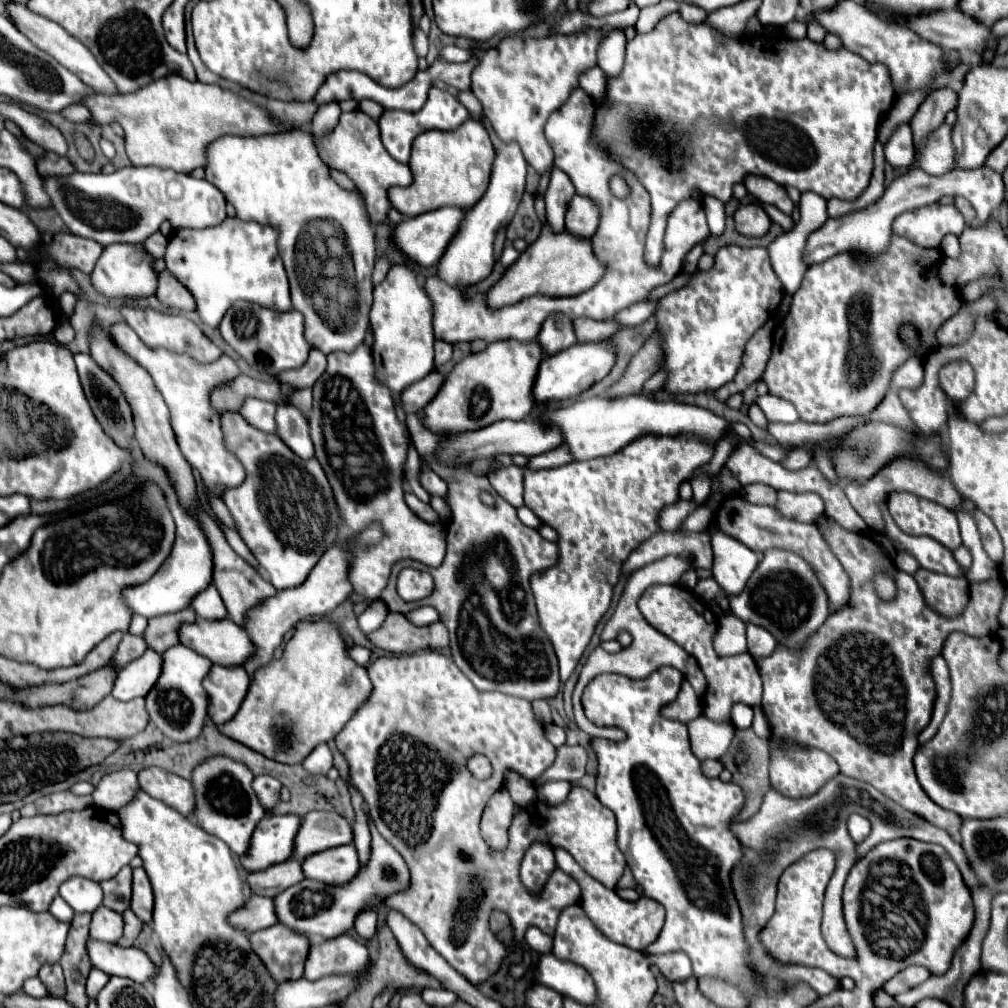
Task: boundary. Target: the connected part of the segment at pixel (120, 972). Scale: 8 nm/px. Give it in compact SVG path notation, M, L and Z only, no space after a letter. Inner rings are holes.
M88 940L88 956L92 966L104 970L106 974L132 978L140 984L146 984L158 976L158 966L154 960L140 948L122 948L118 944Z

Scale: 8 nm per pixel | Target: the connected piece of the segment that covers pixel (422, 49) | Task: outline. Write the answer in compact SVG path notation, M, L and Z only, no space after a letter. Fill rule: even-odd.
M422 30L414 32L414 50L416 50L416 54L420 58L424 58L426 52L428 52L428 38L426 38L426 34Z

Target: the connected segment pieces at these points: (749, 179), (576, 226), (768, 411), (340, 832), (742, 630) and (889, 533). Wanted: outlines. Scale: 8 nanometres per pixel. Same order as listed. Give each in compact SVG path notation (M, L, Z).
M746 176L744 178L744 186L758 200L776 206L780 212L784 212L788 216L792 214L794 202L788 198L786 190L780 184L776 184L774 180L768 180L768 178L762 178L762 176Z
M574 196L566 210L566 232L578 236L578 238L590 238L598 228L600 212L592 200Z
M764 394L758 398L756 404L762 408L762 412L766 414L766 418L770 422L798 422L800 420L794 404L780 398L780 396Z
M310 812L302 818L294 840L292 858L304 860L310 854L348 844L352 840L352 826L336 812Z
M734 614L722 615L714 638L718 654L746 652L746 625Z
M878 502L882 518L884 518L884 536L890 540L896 552L904 550L910 552L922 568L934 570L940 574L954 574L954 576L966 576L966 570L956 562L954 554L950 548L944 544L928 538L928 536L910 536L904 534L896 524L894 518L888 512L886 502Z

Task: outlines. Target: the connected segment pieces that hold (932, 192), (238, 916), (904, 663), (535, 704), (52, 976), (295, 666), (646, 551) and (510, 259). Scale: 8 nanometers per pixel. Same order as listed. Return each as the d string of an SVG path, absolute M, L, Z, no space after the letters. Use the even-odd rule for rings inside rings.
M986 164L972 168L972 170L956 168L956 170L948 172L946 176L930 176L930 174L914 168L908 174L898 176L886 188L882 198L878 198L874 204L870 204L862 210L854 210L854 212L840 216L840 218L828 218L822 228L818 228L816 232L812 232L808 236L806 262L812 266L812 264L818 264L818 262L832 258L834 254L840 254L840 252L846 252L852 248L878 256L878 254L886 252L890 246L890 224L894 222L894 218L898 214L902 214L906 210L922 208L922 206L932 204L932 202L938 202L942 196L964 196L966 200L970 200L976 211L975 222L981 226L986 224L986 220L1000 206L1000 202L1004 198L1004 180L1002 180L1000 172L992 170Z
M256 894L248 896L244 906L234 910L228 916L228 922L234 928L242 928L242 932L256 932L256 930L262 930L262 928L276 924L272 898L256 896Z
M820 514L814 524L818 526L820 534L828 542L832 554L840 560L840 564L848 572L852 580L852 596L850 596L850 604L842 608L842 612L834 612L826 618L822 628L810 638L810 644L806 644L802 652L786 652L786 648L778 644L768 658L756 660L763 682L761 707L764 708L772 728L770 738L790 740L806 748L818 748L828 752L838 762L840 772L844 776L872 784L878 792L882 792L886 798L900 804L904 810L924 818L932 826L942 828L952 838L960 840L962 818L958 818L954 812L940 808L926 796L926 792L916 780L912 756L918 748L916 738L928 726L932 708L936 702L936 682L930 676L932 658L940 656L946 638L954 630L960 630L966 634L982 634L982 636L994 634L1000 628L998 614L1000 614L1002 598L1006 596L1006 588L998 578L972 582L969 587L966 612L958 618L944 618L926 606L914 576L902 572L882 552L878 542L872 540L868 534L850 532L826 514ZM878 572L892 574L896 582L894 600L882 600L876 594L874 578Z
M538 698L538 700L532 700L532 712L534 712L534 718L540 722L540 724L546 724L550 722L552 718L552 712L550 712L550 704L546 698Z
M46 964L46 966L42 966L40 972L38 972L38 978L40 978L42 984L48 988L50 996L64 998L64 994L66 994L66 984L64 984L64 974L62 974L60 964Z
M330 616L316 622L302 620L286 642L284 656L254 674L238 714L220 728L272 760L300 764L318 744L332 740L344 728L370 688L366 670L348 656L340 626Z
M708 530L698 534L656 532L628 556L628 560L622 564L622 576L632 574L638 568L668 554L680 554L692 558L694 568L712 568L712 548Z
M506 244L504 250L502 250L502 256L500 256L500 264L502 264L504 268L508 268L508 266L514 264L514 260L516 260L518 256L520 256L520 254L514 250L514 246L512 246L512 244Z

